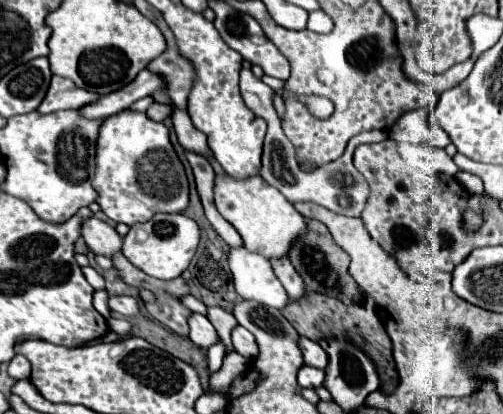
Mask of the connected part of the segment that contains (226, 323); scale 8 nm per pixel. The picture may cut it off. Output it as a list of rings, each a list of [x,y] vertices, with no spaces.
[[[210,307],[208,309],[208,319],[216,327],[216,331],[218,331],[218,335],[222,339],[222,343],[224,343],[224,353],[232,353],[234,349],[232,349],[230,333],[232,333],[232,327],[238,325],[234,321],[234,315],[228,313],[228,311],[224,311],[224,309],[220,309],[220,307]]]

